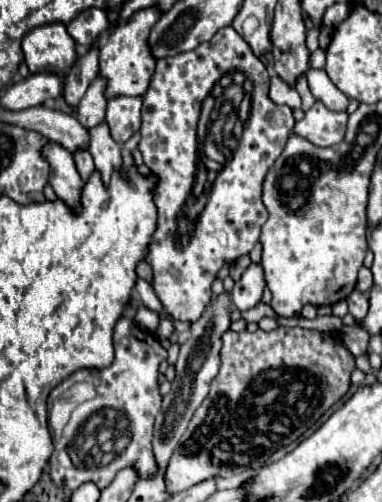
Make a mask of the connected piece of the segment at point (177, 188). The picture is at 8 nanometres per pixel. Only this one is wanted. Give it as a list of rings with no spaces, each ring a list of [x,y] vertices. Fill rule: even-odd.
[[[222,27],[210,43],[178,55],[178,59],[160,59],[156,63],[156,73],[142,101],[142,139],[138,145],[144,163],[158,177],[154,191],[158,225],[144,261],[152,267],[156,297],[176,321],[192,323],[202,315],[212,297],[210,285],[224,261],[240,257],[240,247],[252,249],[262,223],[268,219],[260,199],[262,181],[276,157],[280,157],[294,125],[292,109],[270,101],[268,87],[268,69],[232,27]],[[232,73],[244,73],[252,83],[250,111],[242,137],[226,155],[226,163],[218,171],[210,171],[198,153],[196,127],[204,99],[224,75]]]

